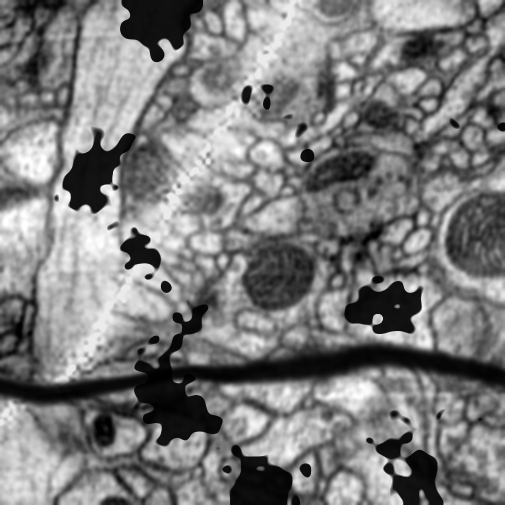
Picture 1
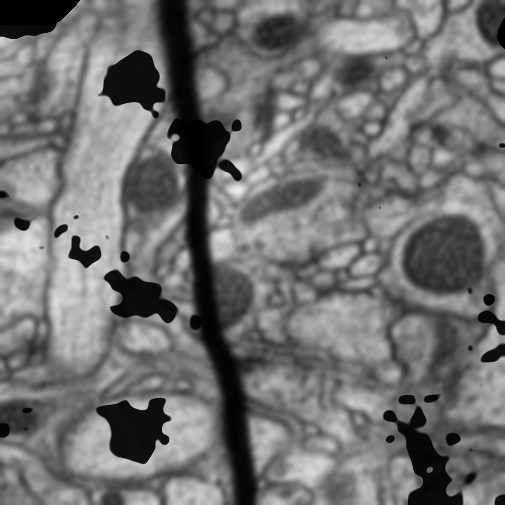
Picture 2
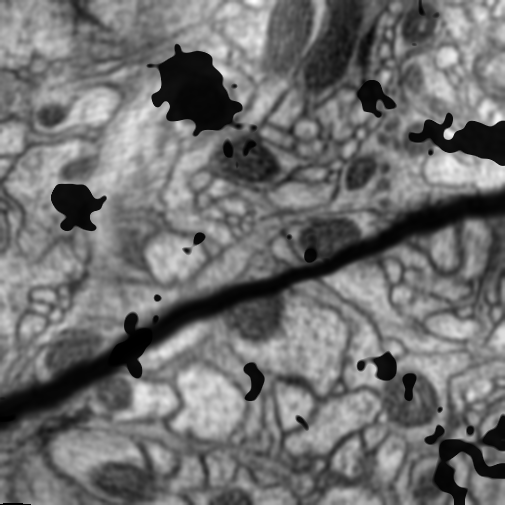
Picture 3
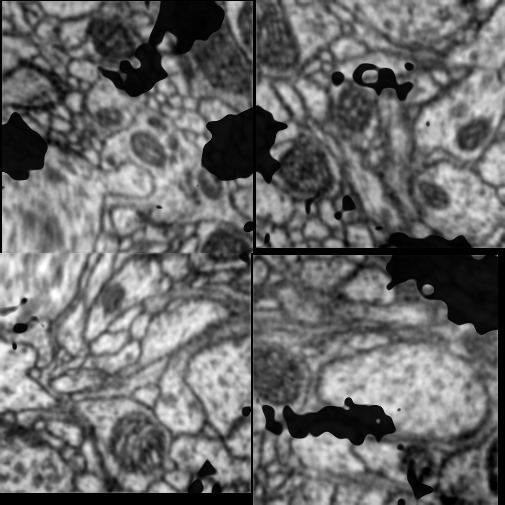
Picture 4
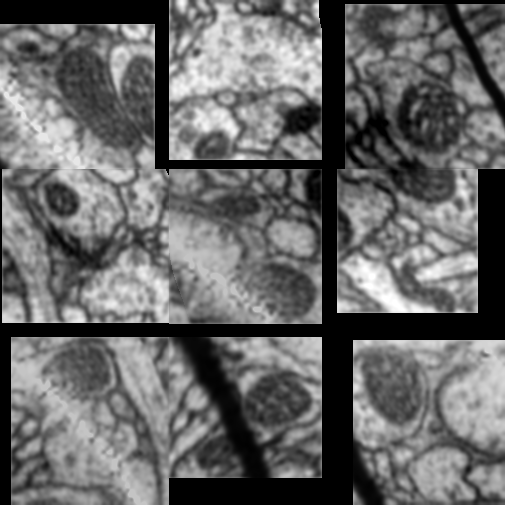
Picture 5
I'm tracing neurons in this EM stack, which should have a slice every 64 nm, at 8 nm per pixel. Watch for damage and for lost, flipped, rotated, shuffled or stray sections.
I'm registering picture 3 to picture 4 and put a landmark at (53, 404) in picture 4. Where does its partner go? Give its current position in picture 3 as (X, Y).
(483, 354)

